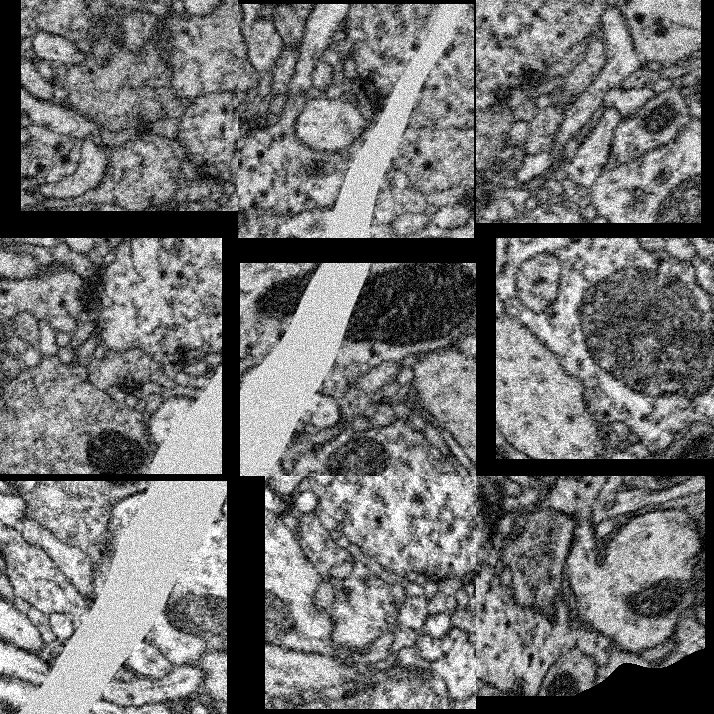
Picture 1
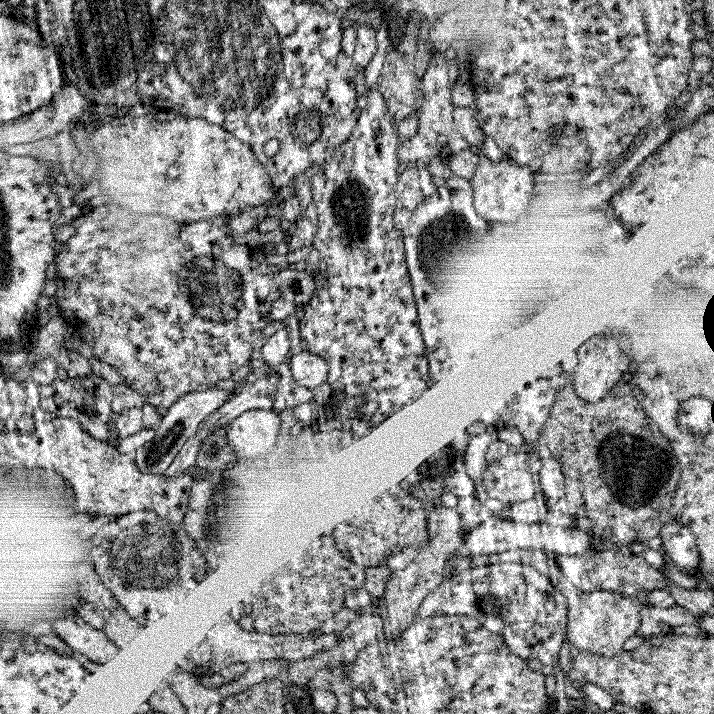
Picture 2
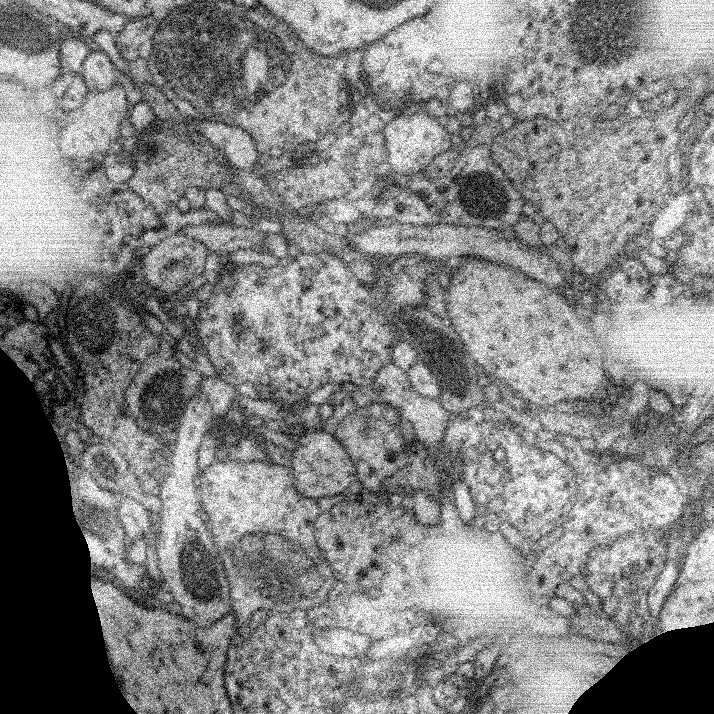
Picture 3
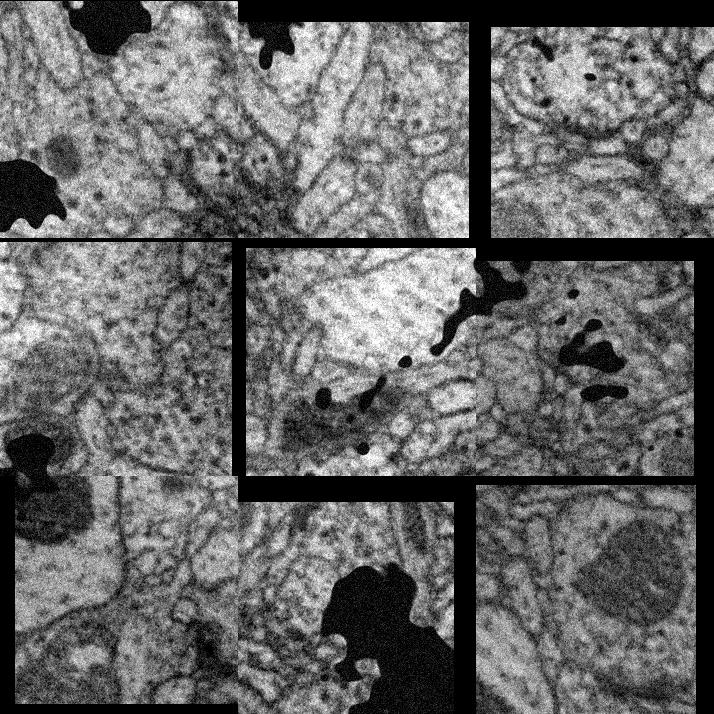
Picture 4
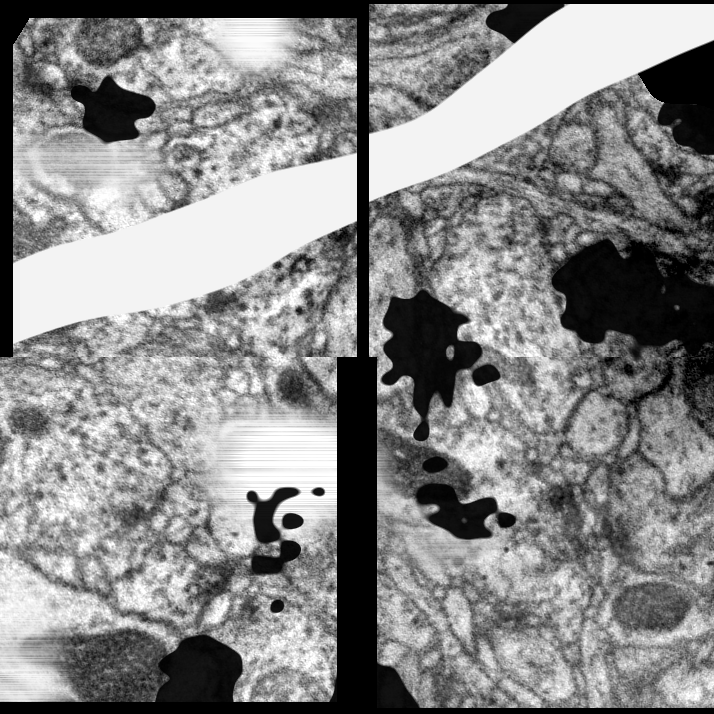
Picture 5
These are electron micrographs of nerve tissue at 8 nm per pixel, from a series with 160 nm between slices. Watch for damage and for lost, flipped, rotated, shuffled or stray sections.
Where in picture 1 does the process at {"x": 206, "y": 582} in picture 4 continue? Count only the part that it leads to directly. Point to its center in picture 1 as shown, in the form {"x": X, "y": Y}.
{"x": 329, "y": 125}

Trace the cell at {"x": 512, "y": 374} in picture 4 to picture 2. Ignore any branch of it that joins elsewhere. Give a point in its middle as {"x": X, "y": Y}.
{"x": 600, "y": 621}

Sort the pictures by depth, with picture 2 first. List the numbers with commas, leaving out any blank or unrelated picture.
2, 1, 5, 3, 4

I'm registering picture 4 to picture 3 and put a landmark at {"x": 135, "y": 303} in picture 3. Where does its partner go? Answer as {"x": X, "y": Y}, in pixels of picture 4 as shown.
{"x": 499, "y": 182}

